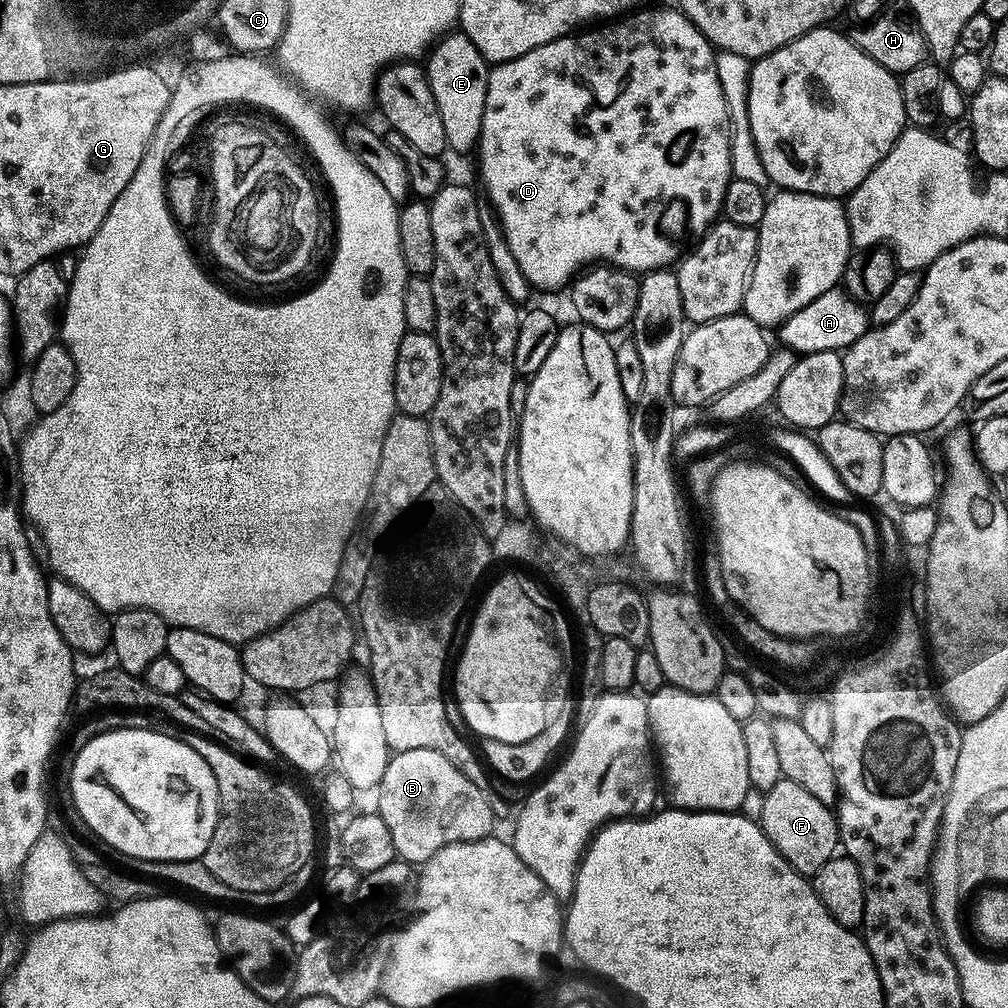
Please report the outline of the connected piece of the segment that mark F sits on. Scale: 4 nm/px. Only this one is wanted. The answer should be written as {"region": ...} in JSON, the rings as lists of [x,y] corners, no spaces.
{"region":[[[780,779],[768,792],[764,793],[765,805],[758,821],[766,838],[790,862],[790,866],[801,876],[813,877],[841,847],[838,816],[829,805],[818,802],[814,794],[802,790],[798,782]]]}

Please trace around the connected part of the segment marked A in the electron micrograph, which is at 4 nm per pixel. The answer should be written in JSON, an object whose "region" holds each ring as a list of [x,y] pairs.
{"region":[[[835,287],[814,298],[810,306],[802,306],[802,310],[790,314],[790,318],[786,318],[783,324],[779,325],[779,343],[792,352],[806,356],[815,352],[840,352],[858,342],[858,338],[862,338],[862,334],[866,334],[869,327],[869,309],[844,290]]]}

